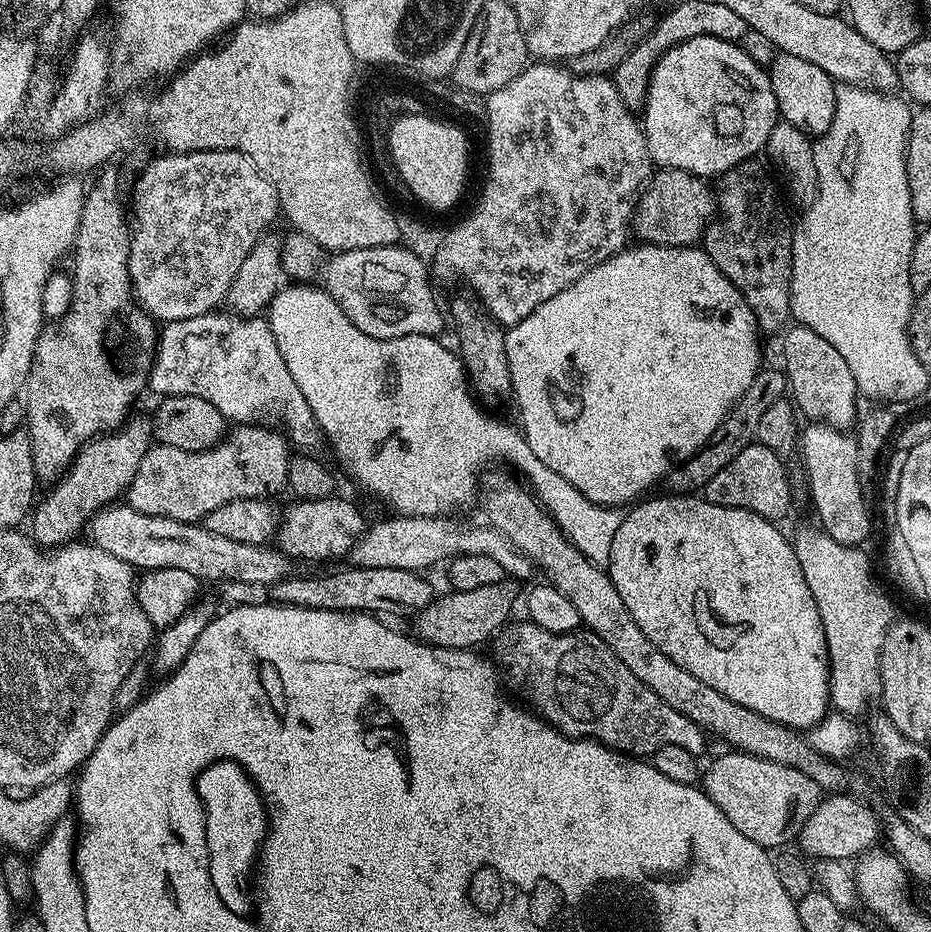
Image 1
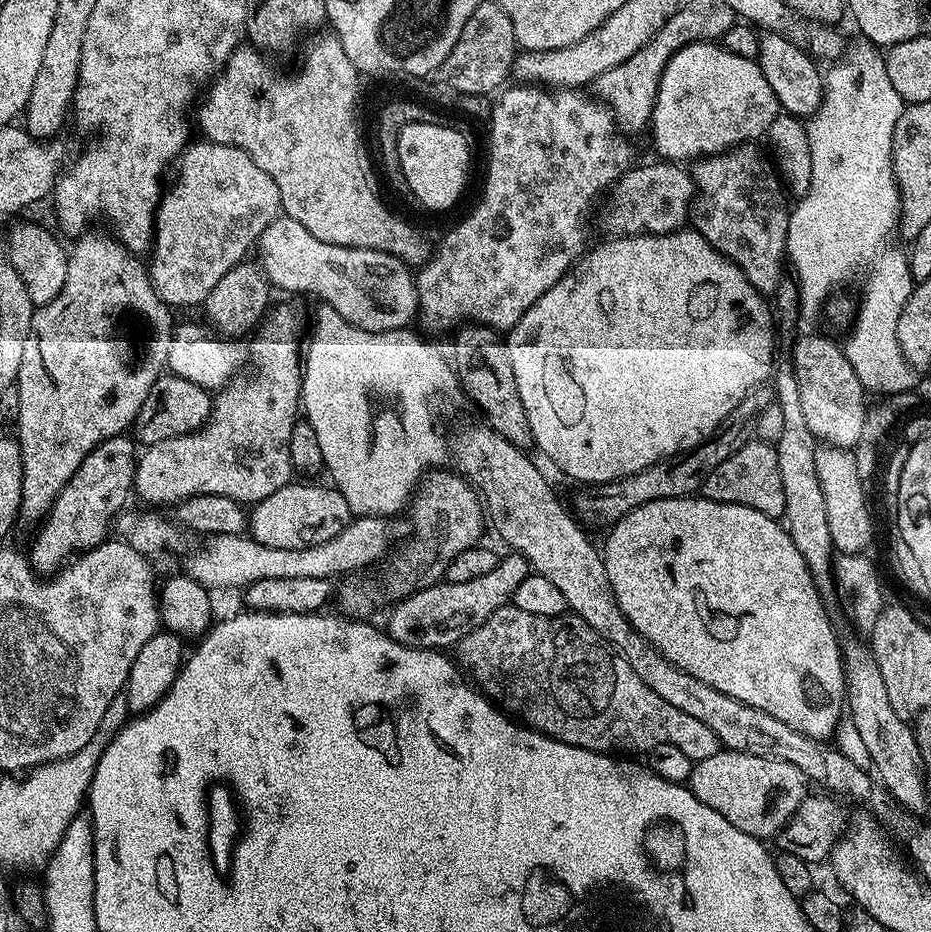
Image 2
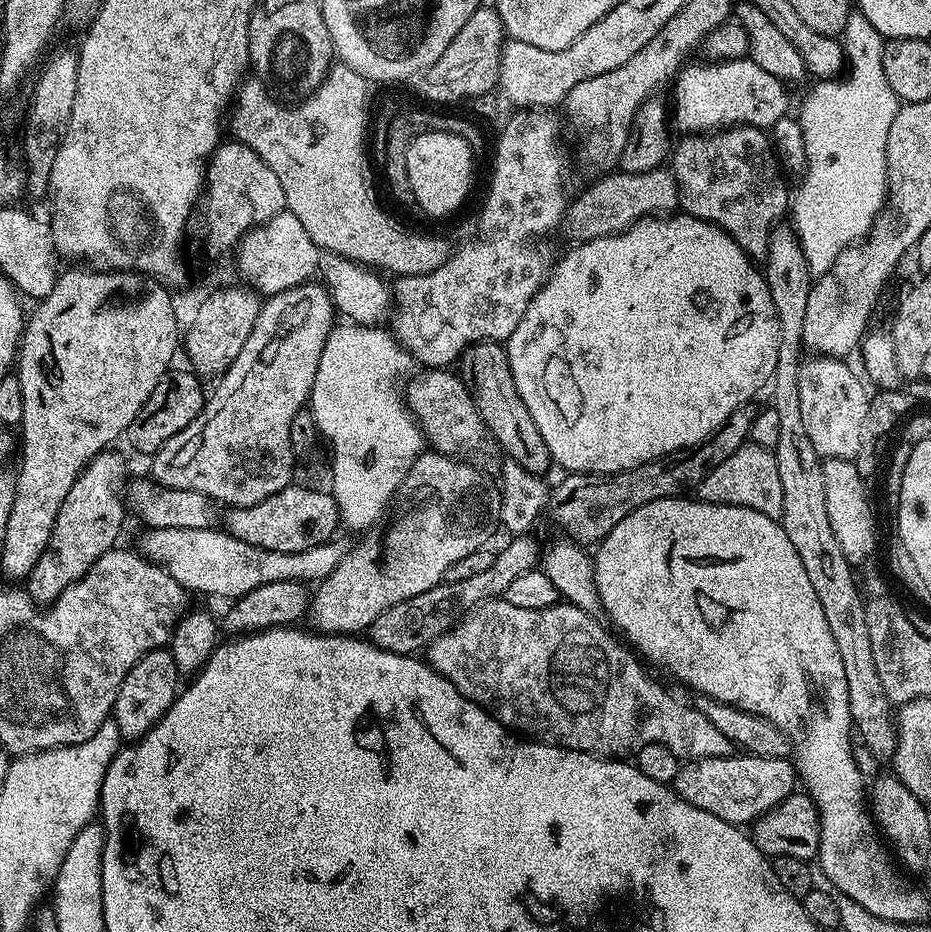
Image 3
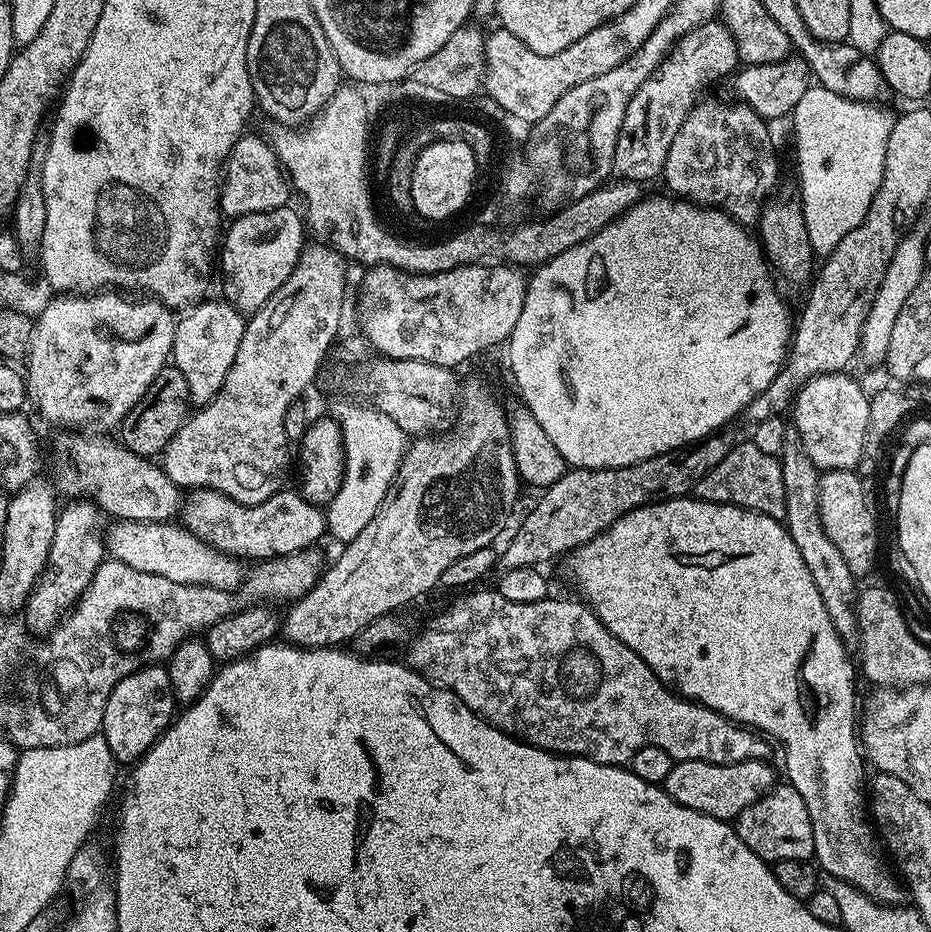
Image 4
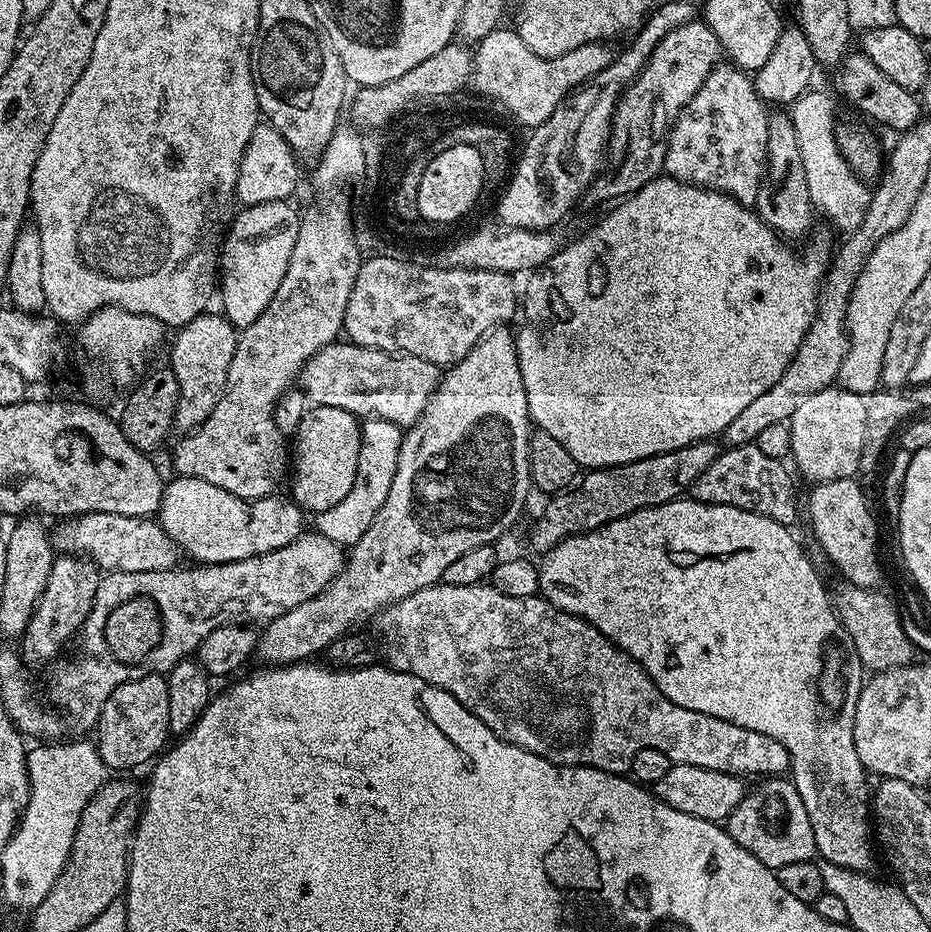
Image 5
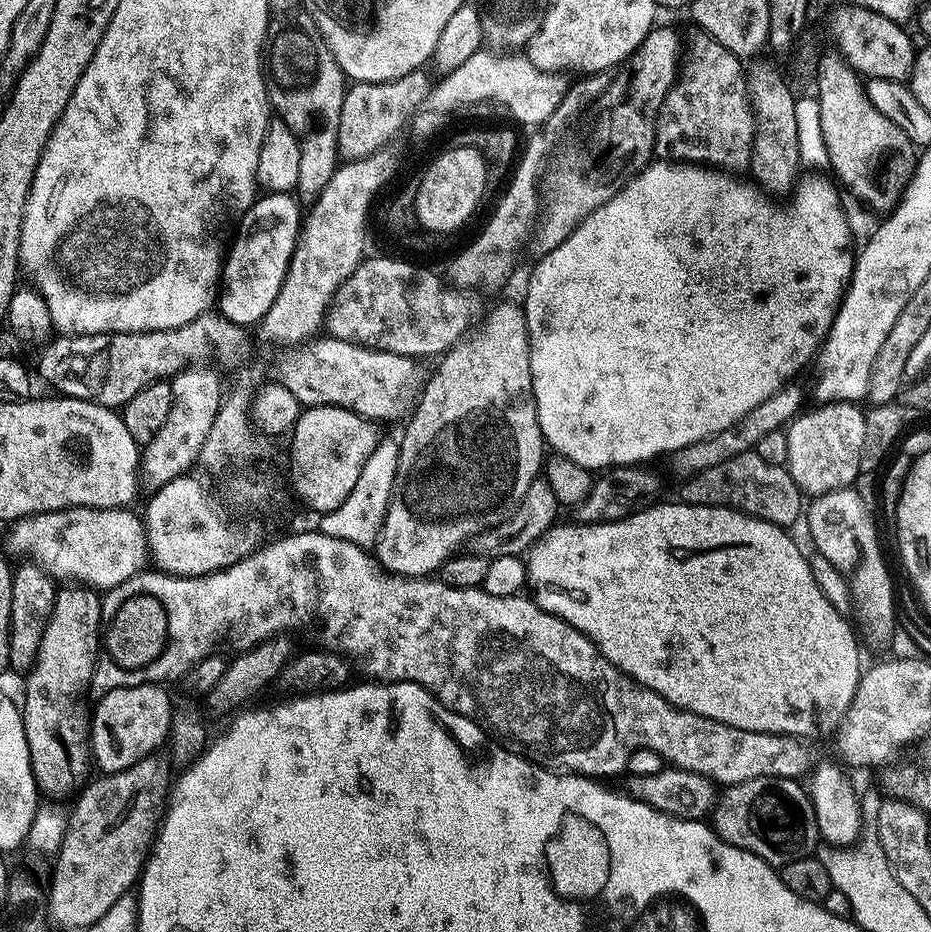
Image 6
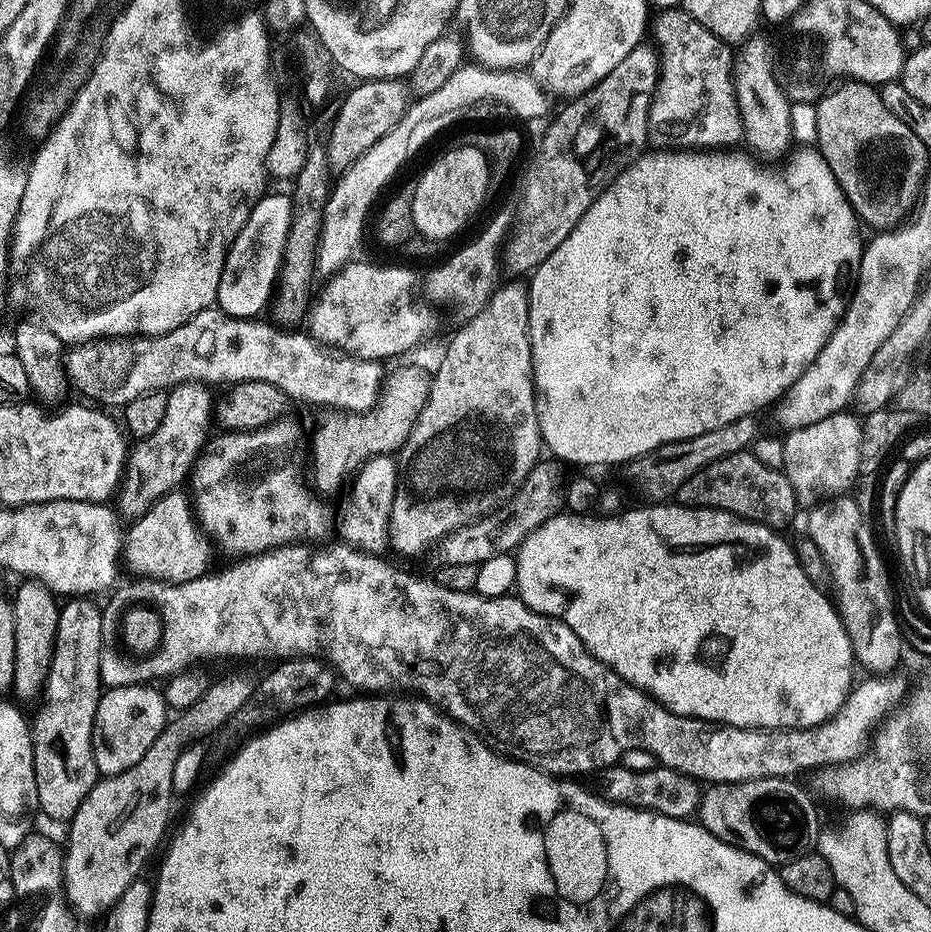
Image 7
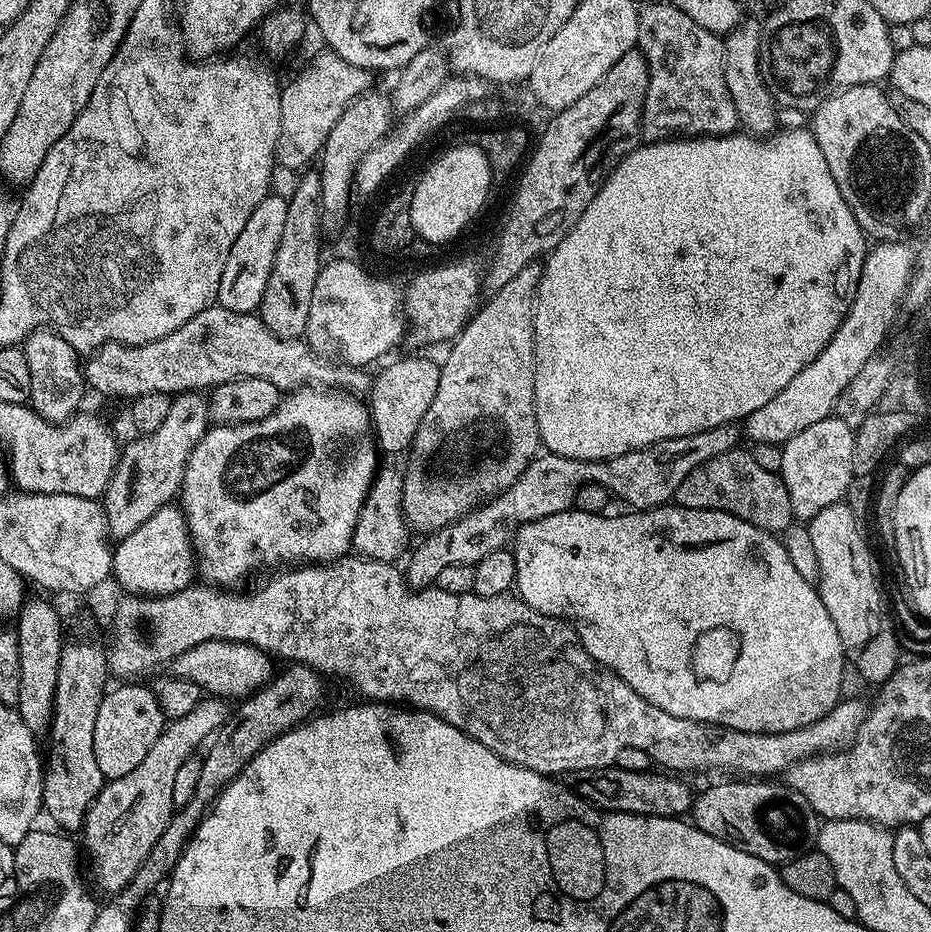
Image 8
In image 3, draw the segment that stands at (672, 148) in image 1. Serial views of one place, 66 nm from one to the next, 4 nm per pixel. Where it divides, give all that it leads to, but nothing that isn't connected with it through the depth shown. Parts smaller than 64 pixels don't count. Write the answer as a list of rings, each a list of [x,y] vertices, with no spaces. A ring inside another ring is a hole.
[[[703,62],[704,64],[685,63],[675,77],[676,89],[670,99],[670,116],[684,134],[711,134],[738,124],[749,124],[751,128],[771,129],[774,122],[789,115],[788,92],[785,81],[774,78],[774,74],[766,74],[762,66],[751,62],[745,63],[744,76],[732,76],[733,65],[728,62]]]

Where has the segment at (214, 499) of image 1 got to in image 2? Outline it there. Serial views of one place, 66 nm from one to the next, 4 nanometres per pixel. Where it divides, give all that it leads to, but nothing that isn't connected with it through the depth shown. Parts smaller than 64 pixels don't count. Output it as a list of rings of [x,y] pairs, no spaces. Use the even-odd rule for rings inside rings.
[[[277,303],[275,307],[267,313],[266,319],[259,325],[258,331],[255,333],[256,341],[250,344],[250,368],[252,364],[252,373],[249,376],[240,374],[233,379],[227,387],[219,389],[218,395],[215,397],[212,405],[212,412],[208,415],[208,420],[204,423],[203,428],[199,432],[191,432],[185,436],[178,438],[170,438],[166,442],[158,442],[143,449],[142,455],[139,457],[136,465],[136,483],[134,485],[135,495],[141,496],[144,500],[149,500],[149,505],[160,506],[156,504],[169,504],[175,506],[182,500],[188,500],[192,496],[225,496],[226,498],[234,498],[240,504],[251,506],[257,504],[262,498],[266,498],[270,494],[274,494],[274,490],[278,490],[282,486],[286,486],[293,479],[294,473],[292,463],[290,462],[290,430],[294,430],[298,413],[302,408],[300,398],[300,382],[302,379],[302,340],[300,344],[300,335],[305,335],[306,320],[300,317],[300,312],[296,308],[291,308],[288,304]]]

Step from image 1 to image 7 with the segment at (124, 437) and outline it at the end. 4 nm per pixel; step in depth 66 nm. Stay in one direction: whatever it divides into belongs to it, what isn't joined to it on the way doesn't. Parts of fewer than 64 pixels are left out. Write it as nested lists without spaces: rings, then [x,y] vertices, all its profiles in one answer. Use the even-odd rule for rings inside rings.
[[[68,598],[60,604],[60,617],[56,626],[56,637],[52,642],[52,660],[42,685],[42,699],[36,717],[31,717],[30,731],[34,750],[34,778],[38,790],[38,808],[52,820],[71,821],[72,816],[82,806],[82,798],[90,794],[97,780],[101,779],[98,766],[94,762],[92,749],[92,727],[94,714],[102,691],[102,657],[104,656],[104,635],[102,622],[104,614],[101,605],[92,598]]]

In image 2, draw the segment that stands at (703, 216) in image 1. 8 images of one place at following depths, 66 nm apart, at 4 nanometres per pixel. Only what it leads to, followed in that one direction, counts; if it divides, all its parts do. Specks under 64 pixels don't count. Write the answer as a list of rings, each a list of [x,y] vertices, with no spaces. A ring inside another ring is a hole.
[[[663,158],[657,164],[637,163],[623,178],[616,181],[611,189],[612,201],[608,204],[608,228],[613,237],[657,236],[667,232],[679,232],[689,223],[692,202],[696,199],[696,184],[692,173],[683,163],[669,162]]]

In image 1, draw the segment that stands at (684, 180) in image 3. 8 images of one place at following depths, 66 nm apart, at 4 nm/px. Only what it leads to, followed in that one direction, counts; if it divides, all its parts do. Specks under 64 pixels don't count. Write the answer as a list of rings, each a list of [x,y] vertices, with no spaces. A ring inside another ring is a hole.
[[[745,162],[725,172],[715,185],[714,196],[718,201],[718,222],[709,224],[702,247],[722,270],[735,287],[746,298],[756,315],[756,327],[761,333],[779,333],[790,320],[790,298],[792,297],[792,233],[793,225],[788,225],[788,216],[780,205],[776,184],[768,177],[769,169],[757,162]]]

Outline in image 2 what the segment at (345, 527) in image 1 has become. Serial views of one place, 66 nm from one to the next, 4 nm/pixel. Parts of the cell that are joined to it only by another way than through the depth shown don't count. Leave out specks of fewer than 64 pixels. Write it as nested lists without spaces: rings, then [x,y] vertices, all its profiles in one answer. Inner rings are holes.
[[[290,482],[286,486],[274,490],[274,494],[270,494],[266,498],[259,500],[257,504],[251,505],[247,527],[251,539],[257,540],[262,546],[274,546],[278,550],[302,550],[310,546],[318,546],[322,542],[330,542],[348,525],[349,520],[353,519],[346,498],[342,498],[342,494],[335,486],[323,488],[320,484],[312,484],[316,482],[296,483]]]

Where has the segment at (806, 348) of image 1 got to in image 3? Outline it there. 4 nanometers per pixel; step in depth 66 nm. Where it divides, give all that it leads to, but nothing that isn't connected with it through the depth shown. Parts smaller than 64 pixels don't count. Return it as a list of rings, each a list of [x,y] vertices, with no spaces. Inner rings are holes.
[[[819,354],[808,359],[801,363],[798,378],[806,434],[816,453],[824,460],[853,459],[862,446],[870,392],[864,389],[865,381],[859,375],[856,377],[851,366],[843,359]]]

